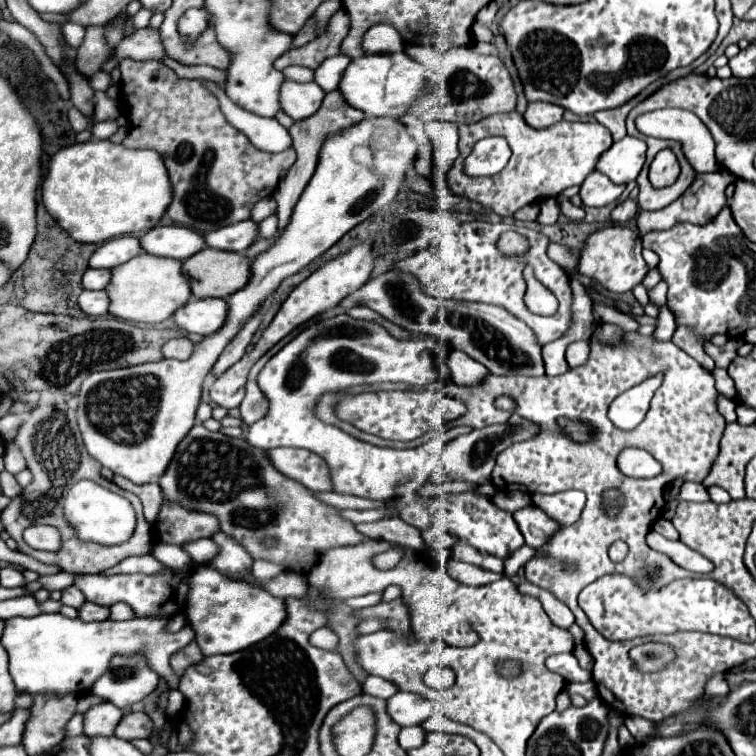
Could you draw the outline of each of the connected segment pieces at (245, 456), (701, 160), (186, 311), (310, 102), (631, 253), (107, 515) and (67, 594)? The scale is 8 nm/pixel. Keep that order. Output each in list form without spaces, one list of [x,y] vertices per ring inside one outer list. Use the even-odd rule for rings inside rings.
[[[199,423],[179,443],[167,471],[159,477],[157,483],[169,503],[181,505],[191,511],[203,511],[203,513],[215,515],[219,519],[219,531],[227,533],[231,539],[243,545],[253,559],[265,559],[277,565],[285,565],[287,569],[301,563],[315,565],[329,549],[359,545],[369,541],[365,535],[353,529],[353,523],[345,519],[337,519],[337,509],[317,501],[313,493],[307,487],[299,485],[297,481],[291,481],[279,475],[273,469],[271,461],[267,461],[267,455],[263,449],[255,449],[247,445],[247,441],[243,439],[231,439],[223,433],[213,433]],[[267,535],[277,539],[277,545],[271,551],[263,549],[259,543]]]
[[[659,109],[659,111],[651,111],[651,113],[645,113],[645,115],[637,117],[635,119],[635,125],[637,125],[637,129],[643,135],[679,141],[681,143],[681,149],[683,149],[683,155],[687,157],[687,161],[691,163],[691,167],[697,173],[719,171],[719,163],[715,159],[715,143],[713,143],[713,137],[711,137],[707,125],[695,113],[683,111],[683,109]]]
[[[189,299],[173,313],[173,321],[179,329],[197,335],[215,333],[227,317],[225,299]]]
[[[285,79],[279,89],[281,109],[285,109],[285,113],[295,121],[311,117],[319,109],[323,97],[325,93],[315,81],[297,83],[297,81]]]
[[[611,225],[611,227],[603,227],[599,231],[593,231],[587,239],[585,239],[585,247],[579,255],[579,273],[599,281],[605,289],[613,291],[613,293],[625,293],[631,291],[635,285],[639,285],[645,277],[645,273],[649,271],[647,263],[641,257],[641,239],[635,233],[635,229],[625,227],[625,225]]]
[[[79,481],[71,487],[65,509],[65,519],[73,527],[79,541],[85,543],[99,543],[99,545],[115,545],[129,540],[136,527],[136,514],[133,505],[109,489],[103,489],[99,483],[93,481]]]
[[[73,585],[71,587],[67,587],[67,589],[63,589],[63,595],[61,595],[61,603],[65,603],[65,605],[71,605],[71,607],[79,607],[79,605],[83,605],[83,601],[85,601],[85,597],[83,597],[83,593],[79,593],[79,589],[75,589]]]

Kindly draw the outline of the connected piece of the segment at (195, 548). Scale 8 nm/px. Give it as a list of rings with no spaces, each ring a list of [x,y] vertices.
[[[195,539],[181,547],[183,547],[183,551],[189,551],[189,555],[193,559],[205,559],[205,563],[209,561],[209,557],[215,557],[215,553],[217,553],[217,545],[211,539]]]

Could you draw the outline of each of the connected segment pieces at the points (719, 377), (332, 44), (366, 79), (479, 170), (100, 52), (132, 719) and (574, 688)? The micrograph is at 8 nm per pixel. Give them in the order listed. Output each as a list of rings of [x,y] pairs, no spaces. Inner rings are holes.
[[[714,368],[715,387],[717,391],[724,394],[729,399],[736,398],[736,389],[733,380],[728,375],[726,369]]]
[[[339,9],[333,15],[331,25],[323,35],[319,35],[317,39],[309,41],[299,49],[291,49],[285,55],[281,55],[275,61],[275,69],[281,71],[289,65],[303,65],[309,69],[317,69],[325,59],[341,55],[341,43],[347,37],[347,33],[349,33],[349,15],[345,9]]]
[[[395,51],[395,53],[363,55],[359,59],[353,59],[339,81],[339,91],[351,107],[363,111],[367,117],[381,117],[381,115],[399,117],[407,113],[407,107],[421,93],[423,81],[425,81],[423,65],[413,61],[405,51]]]
[[[485,137],[477,141],[463,161],[467,177],[487,177],[499,173],[511,157],[511,149],[503,137]]]
[[[89,27],[85,33],[85,41],[77,49],[75,67],[85,77],[89,77],[87,73],[95,73],[95,69],[99,69],[101,63],[111,53],[111,47],[107,47],[103,33],[105,33],[105,27]]]
[[[143,711],[125,713],[115,729],[115,737],[131,741],[131,739],[147,739],[153,733],[153,723]]]
[[[587,681],[587,683],[571,683],[569,689],[567,689],[567,693],[569,693],[569,697],[581,695],[587,701],[591,701],[591,699],[597,697],[597,689],[595,689],[595,683],[593,681]]]

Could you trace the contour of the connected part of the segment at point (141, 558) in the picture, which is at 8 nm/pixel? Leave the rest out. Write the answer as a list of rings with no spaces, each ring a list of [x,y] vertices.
[[[135,555],[121,561],[107,573],[159,573],[161,567],[163,565],[153,555]]]

